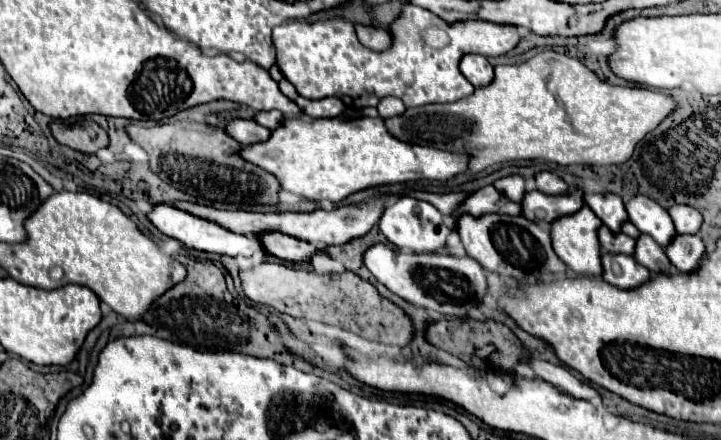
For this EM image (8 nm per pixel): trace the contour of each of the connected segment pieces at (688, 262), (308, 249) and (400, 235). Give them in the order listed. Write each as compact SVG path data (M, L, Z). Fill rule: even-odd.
M677 235L665 253L677 271L691 273L699 269L699 263L705 255L705 245L699 235Z
M265 233L259 237L259 241L263 243L263 247L267 247L267 251L271 251L271 255L291 261L291 263L311 261L313 255L325 253L323 249L319 249L307 241L299 241L295 237L283 235L283 233Z
M399 197L391 205L387 205L379 219L379 229L397 249L407 249L411 253L437 253L441 247L445 247L445 239L451 233L445 217L433 205L417 201L413 197Z

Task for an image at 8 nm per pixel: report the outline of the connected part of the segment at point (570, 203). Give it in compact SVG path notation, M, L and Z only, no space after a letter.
M569 189L567 195L557 195L557 197L545 195L541 191L531 191L521 199L523 205L521 215L531 219L533 223L549 227L555 219L579 211L583 205L581 195L583 193L579 189Z

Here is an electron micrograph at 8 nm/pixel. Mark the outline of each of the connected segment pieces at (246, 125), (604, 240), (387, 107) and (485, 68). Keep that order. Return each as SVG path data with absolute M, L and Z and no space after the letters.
M235 119L227 125L227 133L243 143L243 145L255 145L255 143L263 143L271 137L271 131L261 127L257 121L243 121L243 119Z
M607 227L599 229L599 241L605 253L623 253L623 255L633 255L635 253L635 239L627 237L625 233L613 233L607 231Z
M387 97L387 99L381 99L379 103L379 117L381 119L391 119L391 117L397 117L397 115L403 115L405 111L405 105L401 99L397 97Z
M465 55L461 59L461 73L473 87L485 87L493 81L493 67L481 55Z

